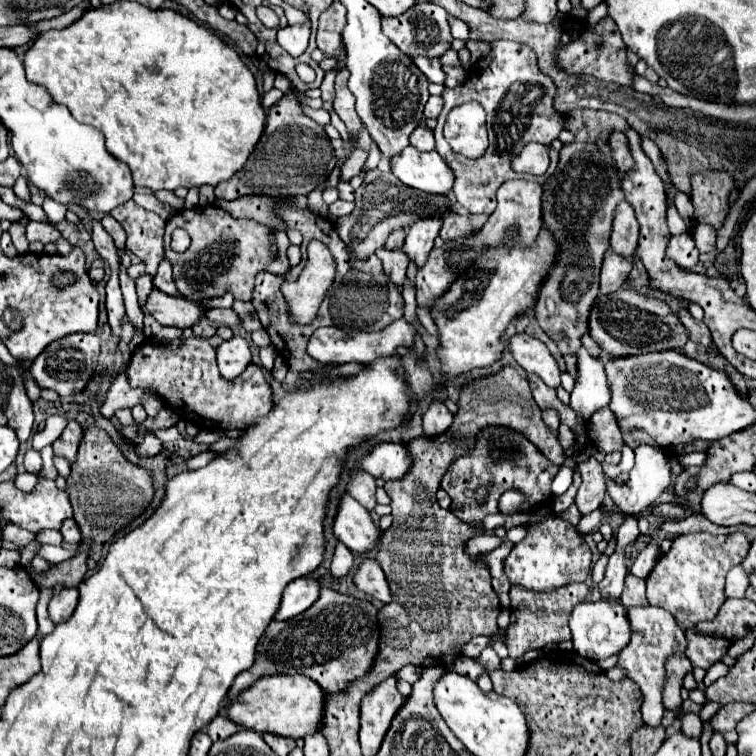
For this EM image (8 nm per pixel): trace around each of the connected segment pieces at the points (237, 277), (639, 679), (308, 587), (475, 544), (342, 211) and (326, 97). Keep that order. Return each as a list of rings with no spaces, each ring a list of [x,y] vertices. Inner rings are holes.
[[[197,206],[191,210],[179,210],[167,220],[165,230],[165,258],[173,266],[177,290],[193,302],[221,296],[227,290],[231,290],[237,300],[251,300],[251,290],[257,272],[267,270],[279,276],[289,272],[289,260],[285,256],[287,246],[289,238],[285,231],[278,231],[273,236],[267,226],[255,220],[237,220],[217,206]],[[175,228],[183,228],[191,236],[191,246],[185,252],[175,252],[169,246],[169,238]],[[273,237],[277,248],[275,256],[271,252]]]
[[[647,606],[647,608],[629,608],[629,622],[631,622],[631,642],[625,646],[625,650],[619,654],[619,666],[623,666],[627,670],[627,676],[639,684],[641,692],[643,692],[643,706],[641,706],[641,714],[647,726],[659,726],[661,718],[663,718],[663,686],[667,680],[667,670],[665,664],[673,654],[683,654],[687,648],[687,640],[685,640],[685,632],[677,626],[675,618],[657,606]]]
[[[299,578],[287,584],[283,598],[281,598],[281,606],[275,614],[275,620],[289,620],[297,614],[301,614],[303,610],[307,610],[315,598],[319,598],[319,584],[317,580],[309,580],[309,578]]]
[[[473,536],[471,538],[471,542],[467,542],[465,544],[465,552],[469,554],[469,556],[473,556],[473,554],[479,554],[481,550],[489,550],[489,548],[497,548],[497,546],[501,546],[505,542],[505,538],[497,538],[497,536]]]
[[[337,200],[337,202],[333,202],[333,204],[329,206],[329,214],[331,214],[333,218],[341,218],[341,216],[349,214],[351,210],[353,210],[353,202],[345,202],[345,200]]]
[[[327,72],[321,83],[321,98],[325,102],[333,102],[335,98],[335,72]]]

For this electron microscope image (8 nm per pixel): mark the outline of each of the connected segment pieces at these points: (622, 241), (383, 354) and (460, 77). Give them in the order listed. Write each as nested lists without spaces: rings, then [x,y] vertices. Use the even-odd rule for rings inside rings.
[[[623,200],[623,202],[619,202],[619,206],[615,210],[611,248],[613,248],[613,252],[617,252],[625,258],[633,258],[637,238],[639,238],[639,222],[637,222],[635,210],[627,200]]]
[[[399,318],[395,322],[391,322],[387,328],[379,330],[379,332],[345,332],[341,328],[317,328],[309,340],[309,346],[307,346],[307,352],[319,360],[321,364],[331,364],[331,362],[337,362],[337,364],[345,364],[345,362],[361,362],[361,364],[367,364],[367,362],[373,362],[377,358],[387,358],[387,356],[393,356],[397,348],[411,348],[415,344],[415,336],[417,336],[417,328],[407,322],[405,318]]]
[[[443,66],[443,70],[445,70],[445,74],[447,74],[445,86],[459,86],[459,84],[465,80],[465,70],[463,70],[461,66],[455,66],[455,68]]]

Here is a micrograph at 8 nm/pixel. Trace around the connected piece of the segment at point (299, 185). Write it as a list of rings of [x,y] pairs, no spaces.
[[[285,94],[277,106],[267,112],[265,130],[255,144],[245,166],[219,188],[221,196],[243,196],[243,194],[261,194],[261,196],[283,196],[283,194],[309,194],[319,182],[323,182],[335,168],[337,158],[325,130],[307,118],[301,110],[299,100],[293,94]]]

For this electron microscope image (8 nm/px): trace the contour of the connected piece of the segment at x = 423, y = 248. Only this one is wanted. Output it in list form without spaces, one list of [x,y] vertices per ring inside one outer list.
[[[425,218],[423,222],[415,222],[415,226],[409,228],[403,252],[407,254],[409,262],[415,262],[417,270],[427,262],[429,252],[433,248],[433,240],[439,234],[441,220],[439,218]]]

